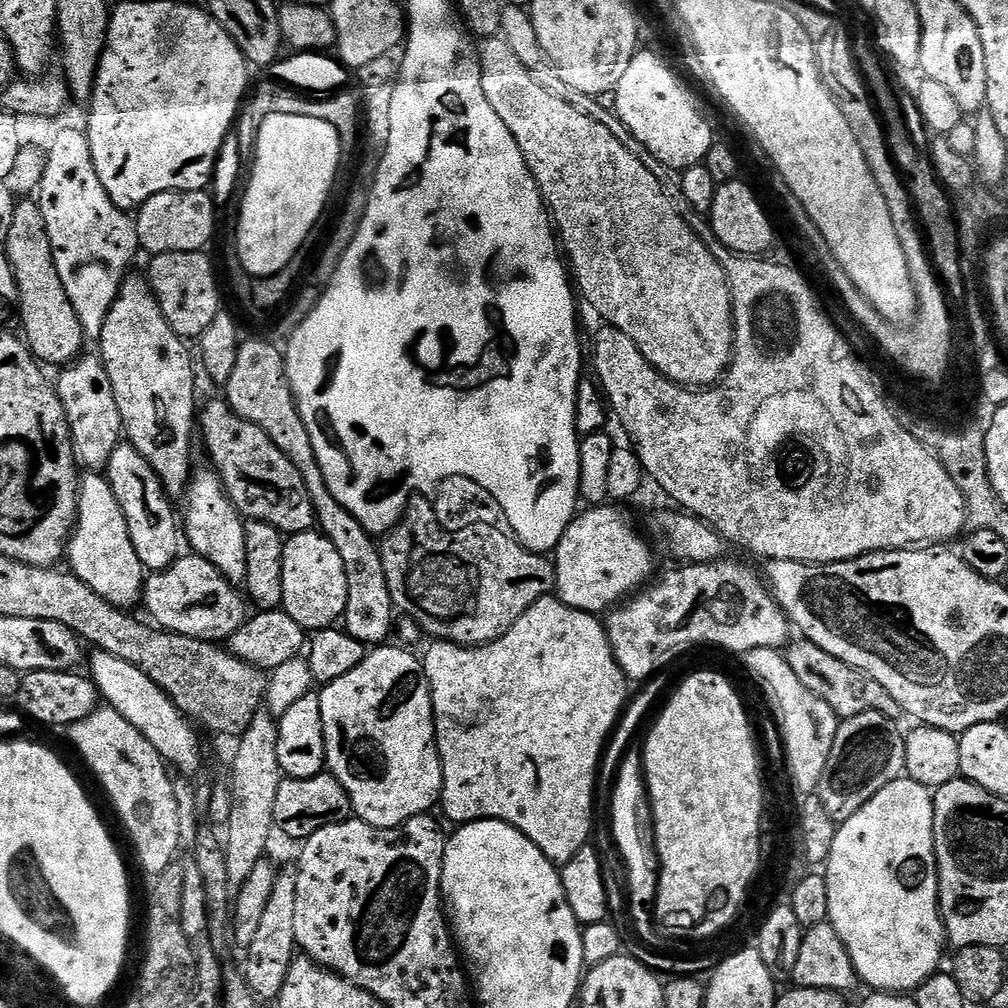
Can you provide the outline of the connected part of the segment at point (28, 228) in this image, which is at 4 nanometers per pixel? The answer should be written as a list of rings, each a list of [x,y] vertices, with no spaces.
[[[24,198],[17,203],[14,222],[10,226],[10,234],[2,246],[2,251],[10,258],[10,266],[14,266],[14,282],[18,282],[20,299],[18,320],[24,323],[22,336],[28,349],[37,361],[45,365],[71,364],[85,351],[86,337],[82,322],[78,322],[78,314],[74,314],[74,306],[70,306],[70,298],[66,298],[62,278],[58,278],[58,266],[54,266],[50,234],[46,234],[46,222],[35,199]]]

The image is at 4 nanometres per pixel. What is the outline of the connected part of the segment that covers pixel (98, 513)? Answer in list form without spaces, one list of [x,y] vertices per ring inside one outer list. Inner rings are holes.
[[[88,474],[81,479],[80,497],[76,507],[76,527],[72,530],[72,536],[68,539],[66,564],[73,576],[77,576],[94,594],[106,598],[116,608],[132,610],[141,603],[146,579],[146,569],[134,554],[134,542],[130,542],[130,530],[126,530],[126,514],[122,514],[122,506],[118,506],[118,498],[114,498],[112,485],[100,474]]]

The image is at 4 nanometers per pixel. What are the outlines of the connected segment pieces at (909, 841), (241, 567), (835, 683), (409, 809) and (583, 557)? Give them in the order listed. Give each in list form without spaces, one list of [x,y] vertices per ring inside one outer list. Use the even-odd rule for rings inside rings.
[[[901,778],[890,782],[890,786],[878,790],[878,794],[874,794],[874,798],[870,798],[870,802],[866,802],[866,806],[862,806],[862,810],[858,810],[858,814],[854,814],[854,818],[843,821],[835,829],[830,841],[830,847],[826,853],[826,865],[828,864],[826,875],[828,878],[828,889],[830,890],[828,923],[832,925],[832,928],[838,934],[838,938],[842,938],[842,942],[854,962],[854,970],[857,977],[863,983],[865,980],[872,987],[872,990],[880,994],[915,993],[916,989],[922,986],[922,982],[926,982],[930,977],[935,976],[942,968],[940,959],[944,956],[944,948],[946,949],[946,937],[944,934],[944,923],[940,917],[940,895],[938,894],[938,878],[940,877],[940,873],[936,871],[934,802],[932,798],[933,793],[929,788],[913,780]]]
[[[197,467],[182,497],[182,532],[193,553],[210,562],[232,584],[243,585],[246,578],[246,520],[224,492],[224,481],[211,467]]]
[[[803,638],[797,641],[797,644],[789,643],[786,648],[790,670],[794,670],[794,674],[798,674],[798,679],[802,681],[802,686],[806,686],[810,694],[818,694],[818,698],[822,698],[822,702],[826,702],[826,706],[830,706],[830,710],[834,710],[841,721],[867,712],[877,712],[889,718],[901,715],[898,702],[890,698],[888,691],[879,682],[874,682],[854,666],[834,658],[834,654],[826,654],[826,650],[822,650],[814,642]]]
[[[373,647],[365,655],[363,662],[354,666],[354,670],[350,670],[350,674],[342,674],[342,678],[323,685],[318,692],[322,706],[322,730],[326,738],[327,771],[335,776],[337,782],[346,790],[355,819],[365,820],[375,828],[396,828],[399,824],[413,820],[415,816],[431,813],[431,808],[440,804],[440,791],[444,788],[444,768],[440,765],[440,751],[436,748],[436,715],[432,712],[432,687],[424,673],[421,657],[407,652],[404,648],[388,647]]]
[[[589,507],[584,510],[588,512],[581,511],[570,522],[566,534],[562,534],[554,553],[554,592],[566,606],[593,614],[607,613],[613,606],[639,593],[653,579],[652,571],[656,568],[653,545],[647,539],[644,541],[639,530],[616,508],[619,507]]]

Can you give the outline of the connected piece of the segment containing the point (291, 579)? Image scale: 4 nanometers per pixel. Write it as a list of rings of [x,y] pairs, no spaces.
[[[319,531],[298,532],[284,542],[282,558],[282,611],[290,614],[298,626],[305,630],[331,628],[343,617],[346,610],[346,566],[342,554]]]

